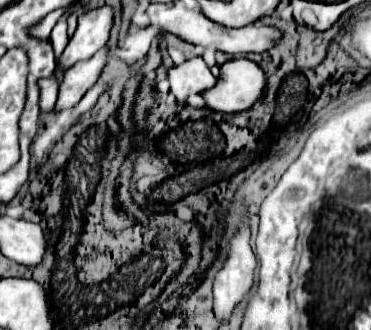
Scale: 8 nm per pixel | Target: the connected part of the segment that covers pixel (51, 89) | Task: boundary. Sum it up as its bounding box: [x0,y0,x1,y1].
[38,73,58,113]

